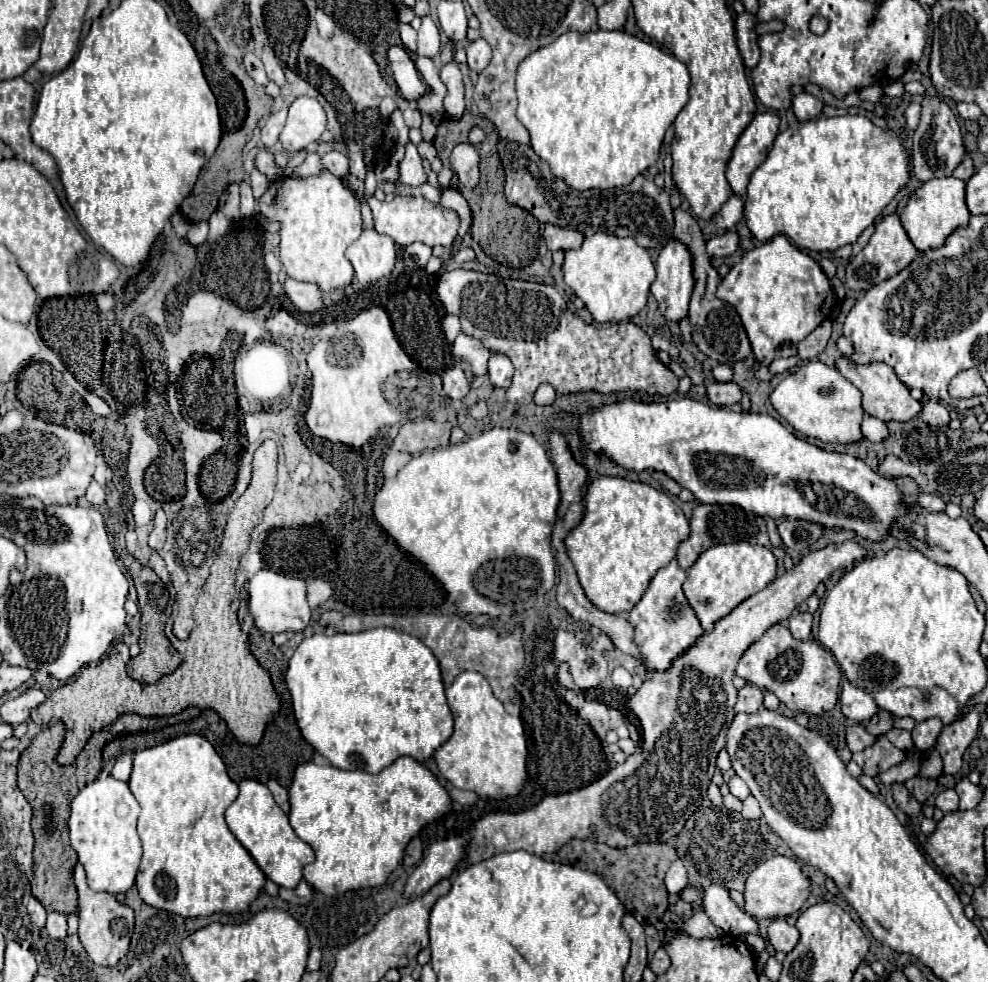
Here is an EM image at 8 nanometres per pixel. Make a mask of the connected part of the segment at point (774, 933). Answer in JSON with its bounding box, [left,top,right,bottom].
[767,918,799,952]

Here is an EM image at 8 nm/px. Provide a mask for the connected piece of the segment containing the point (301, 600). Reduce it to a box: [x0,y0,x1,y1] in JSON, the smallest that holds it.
[247,568,311,634]

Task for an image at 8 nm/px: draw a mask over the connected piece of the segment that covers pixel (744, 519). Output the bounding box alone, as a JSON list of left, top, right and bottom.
[677,504,771,570]

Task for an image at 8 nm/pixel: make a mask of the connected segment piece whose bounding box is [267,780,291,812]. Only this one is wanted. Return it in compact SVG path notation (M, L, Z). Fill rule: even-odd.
M269 780L269 790L273 792L273 796L275 796L275 802L279 804L279 808L283 810L283 812L289 812L289 794L287 794L287 790L277 782L277 780Z

